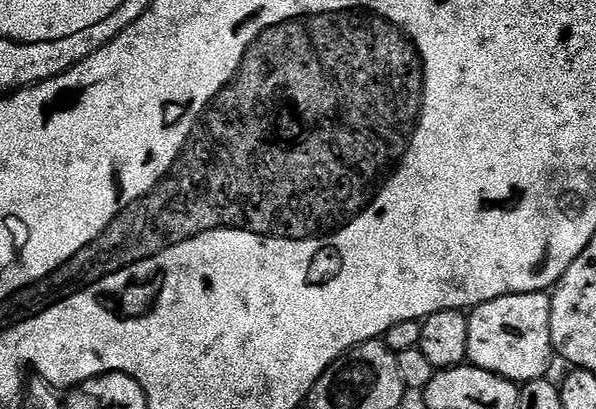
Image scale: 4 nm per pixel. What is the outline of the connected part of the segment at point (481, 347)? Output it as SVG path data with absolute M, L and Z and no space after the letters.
M548 291L511 294L483 302L468 313L468 363L499 374L514 382L539 380L546 375L545 367L553 352L551 342L551 302Z

